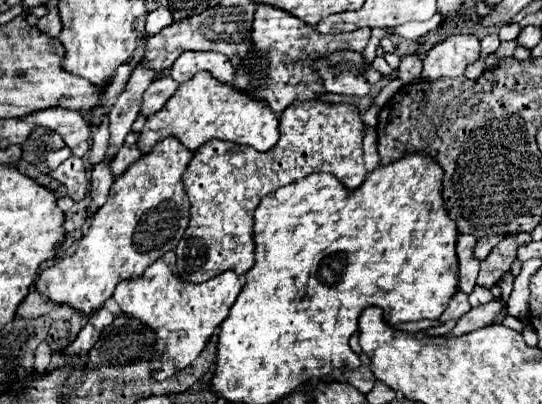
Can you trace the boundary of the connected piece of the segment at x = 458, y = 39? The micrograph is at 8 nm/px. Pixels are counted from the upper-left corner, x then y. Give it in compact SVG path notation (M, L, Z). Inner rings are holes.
M451 36L427 52L423 60L423 78L457 78L465 72L469 64L473 64L479 58L479 54L481 46L475 36Z

